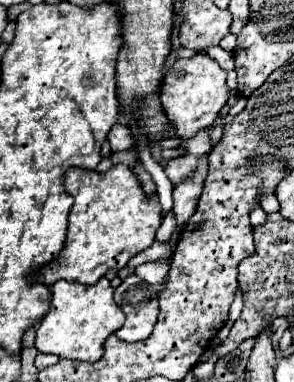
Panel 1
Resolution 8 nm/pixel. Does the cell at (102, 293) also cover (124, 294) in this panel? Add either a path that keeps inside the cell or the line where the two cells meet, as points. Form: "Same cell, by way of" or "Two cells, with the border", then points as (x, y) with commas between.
Two cells, with the border (115, 289), (113, 293), (114, 300), (125, 314), (124, 325), (115, 334)

